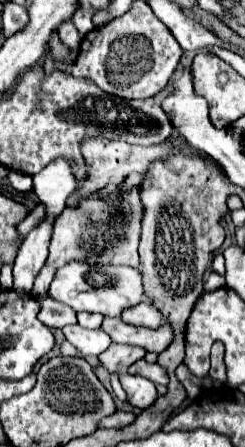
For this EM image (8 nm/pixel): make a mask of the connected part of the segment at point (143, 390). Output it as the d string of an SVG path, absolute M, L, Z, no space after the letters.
M121 375L121 385L127 393L127 403L137 409L149 409L159 397L155 385L141 375Z

